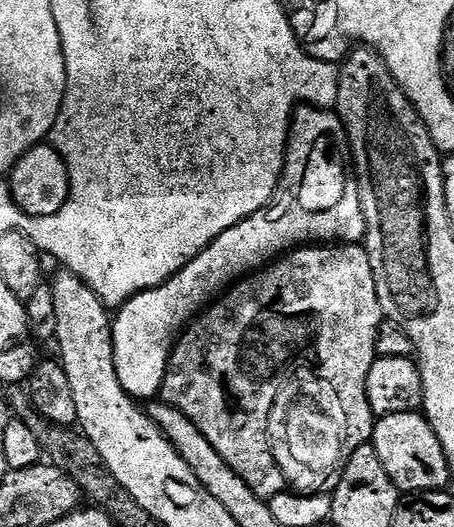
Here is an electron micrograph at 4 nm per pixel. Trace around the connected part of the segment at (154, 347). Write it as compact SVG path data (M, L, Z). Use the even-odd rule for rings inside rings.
M345 188L345 197L349 199L349 215L343 213L309 213L311 217L311 231L299 231L303 227L297 227L295 223L281 223L283 213L279 209L273 209L270 201L259 211L255 211L247 219L235 223L223 235L219 235L204 249L187 267L180 269L174 277L167 279L159 287L148 289L147 292L138 293L126 301L114 316L112 329L113 359L115 363L116 377L120 385L127 391L130 397L144 401L152 400L160 394L161 379L165 376L165 369L169 365L169 354L175 344L175 335L180 334L208 306L218 300L234 283L254 274L259 269L278 260L286 251L292 251L306 243L344 243L355 245L364 242L365 220L359 203L359 195L356 188Z

